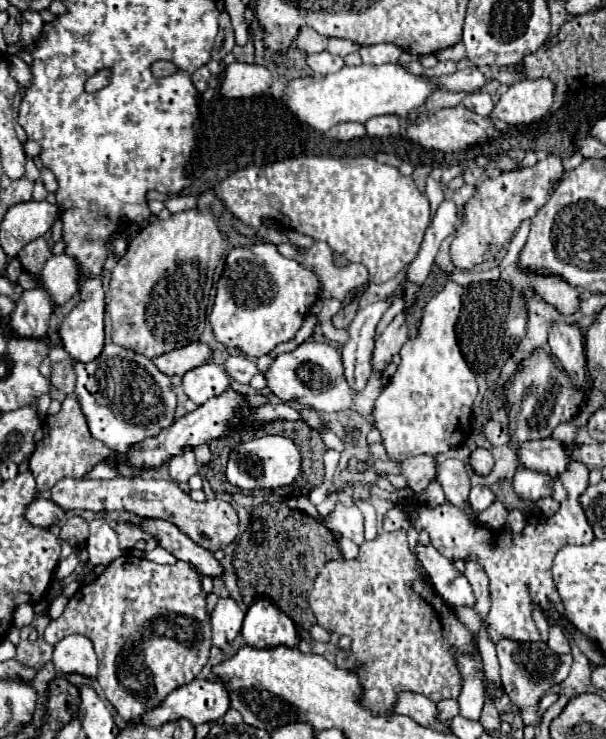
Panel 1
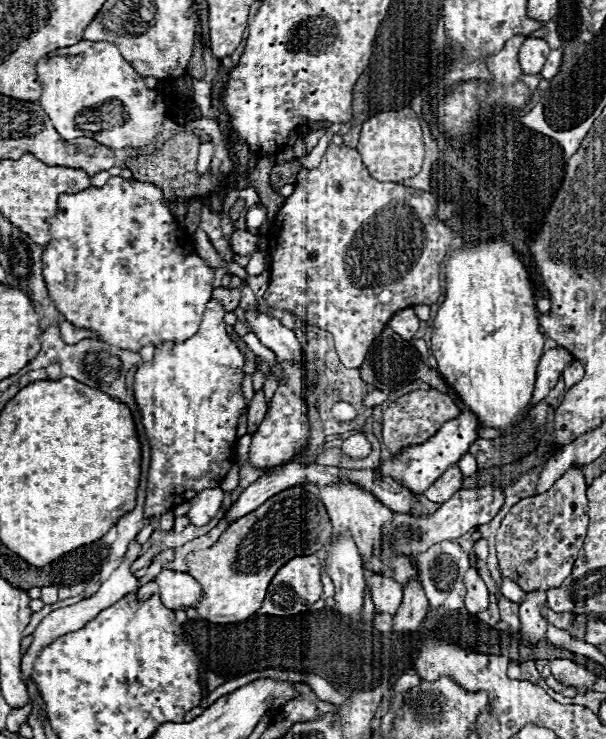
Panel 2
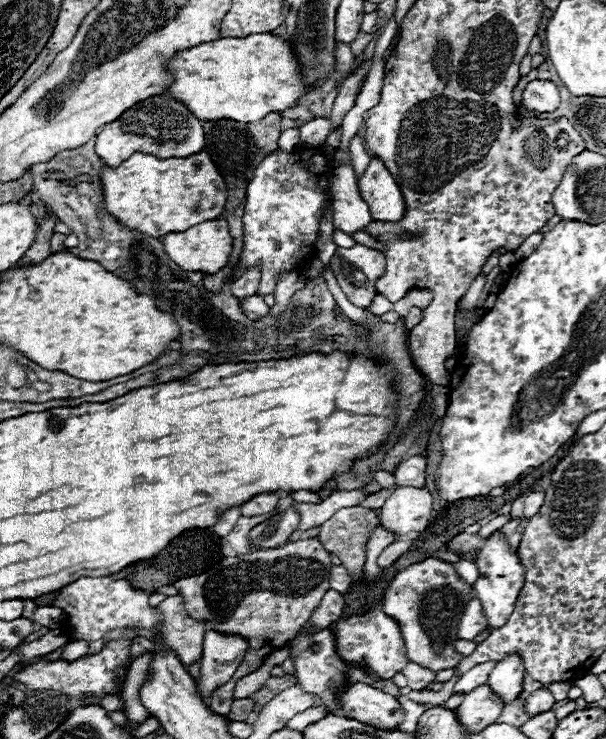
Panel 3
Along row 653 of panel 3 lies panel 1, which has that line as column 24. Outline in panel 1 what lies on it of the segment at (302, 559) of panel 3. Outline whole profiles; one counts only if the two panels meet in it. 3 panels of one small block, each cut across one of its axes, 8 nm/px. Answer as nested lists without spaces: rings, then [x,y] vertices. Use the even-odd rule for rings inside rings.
[[[40,236],[40,238],[36,238],[34,242],[26,244],[26,246],[18,252],[18,260],[20,260],[20,264],[22,264],[22,270],[28,272],[28,274],[32,274],[32,276],[36,276],[36,278],[40,278],[42,268],[44,268],[46,260],[48,260],[50,256],[52,256],[52,248],[50,248],[50,244],[46,242],[44,236]]]

